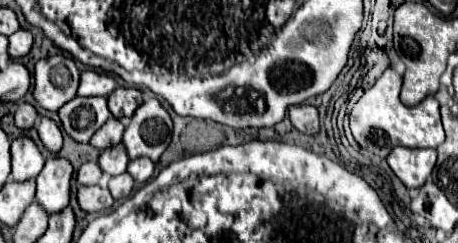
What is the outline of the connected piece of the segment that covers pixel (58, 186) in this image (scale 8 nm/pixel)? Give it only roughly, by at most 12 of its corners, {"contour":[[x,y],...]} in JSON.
{"contour":[[48,157],[36,201],[56,213],[70,203],[72,163]]}

